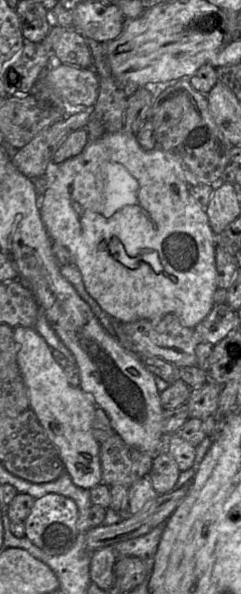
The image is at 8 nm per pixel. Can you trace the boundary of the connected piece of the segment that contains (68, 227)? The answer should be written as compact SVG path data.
M121 130L90 141L80 154L55 166L52 182L40 200L40 216L52 243L63 245L69 250L73 264L81 274L86 291L113 319L126 324L174 314L183 326L194 329L214 306L213 297L218 287L215 263L216 235L211 229L205 209L190 195L189 188L177 157L159 147L146 151L138 143L135 134Z

